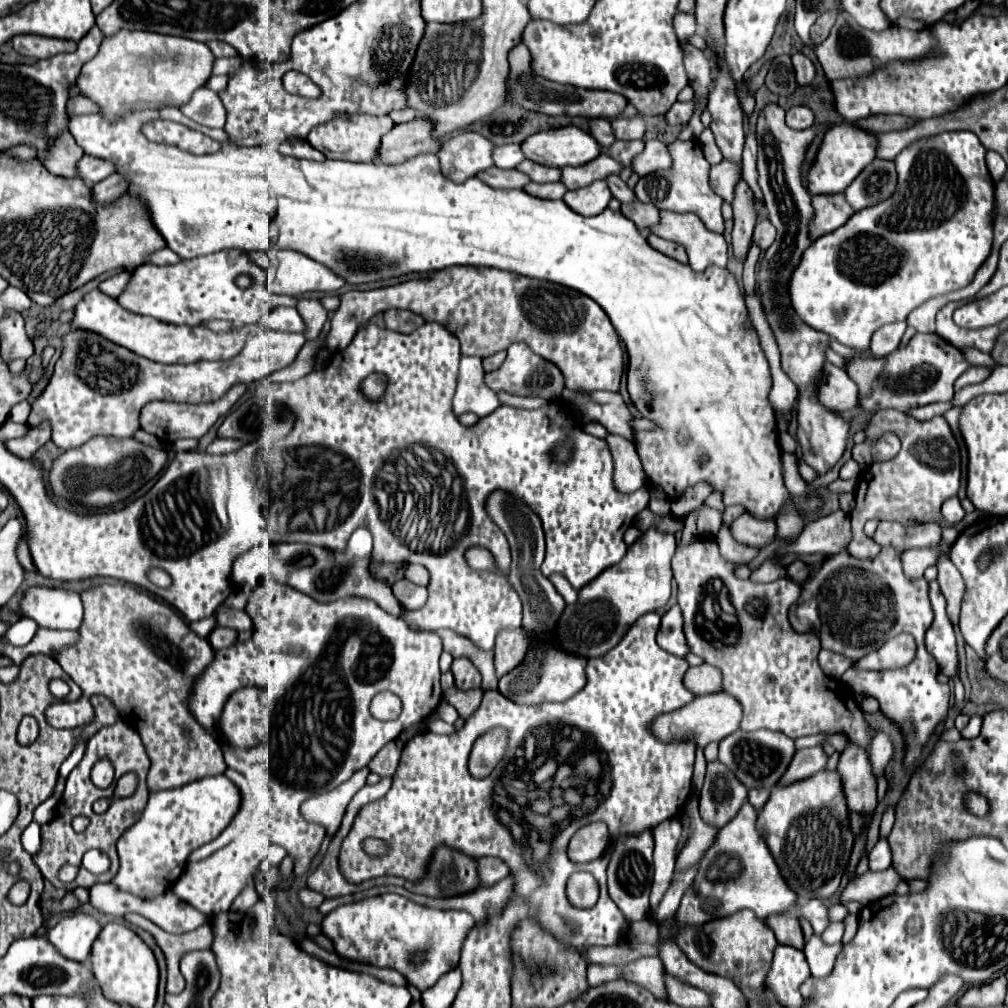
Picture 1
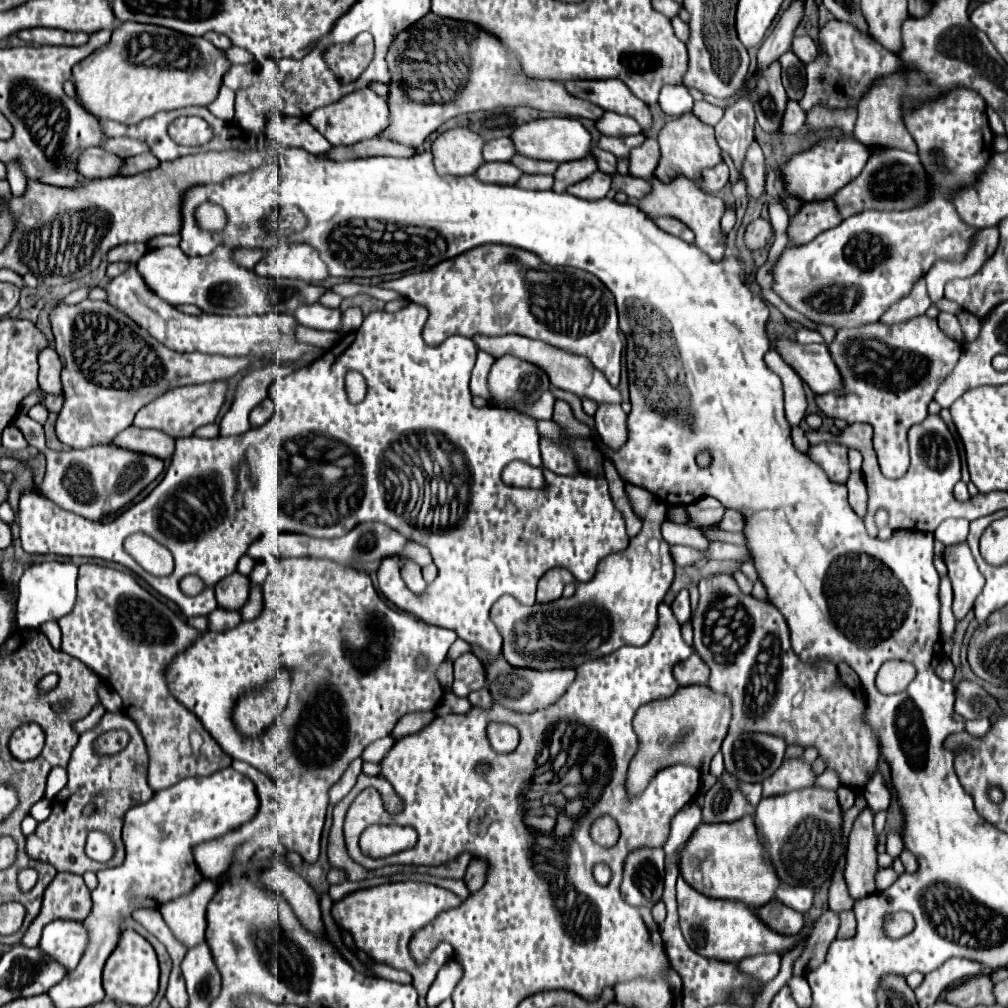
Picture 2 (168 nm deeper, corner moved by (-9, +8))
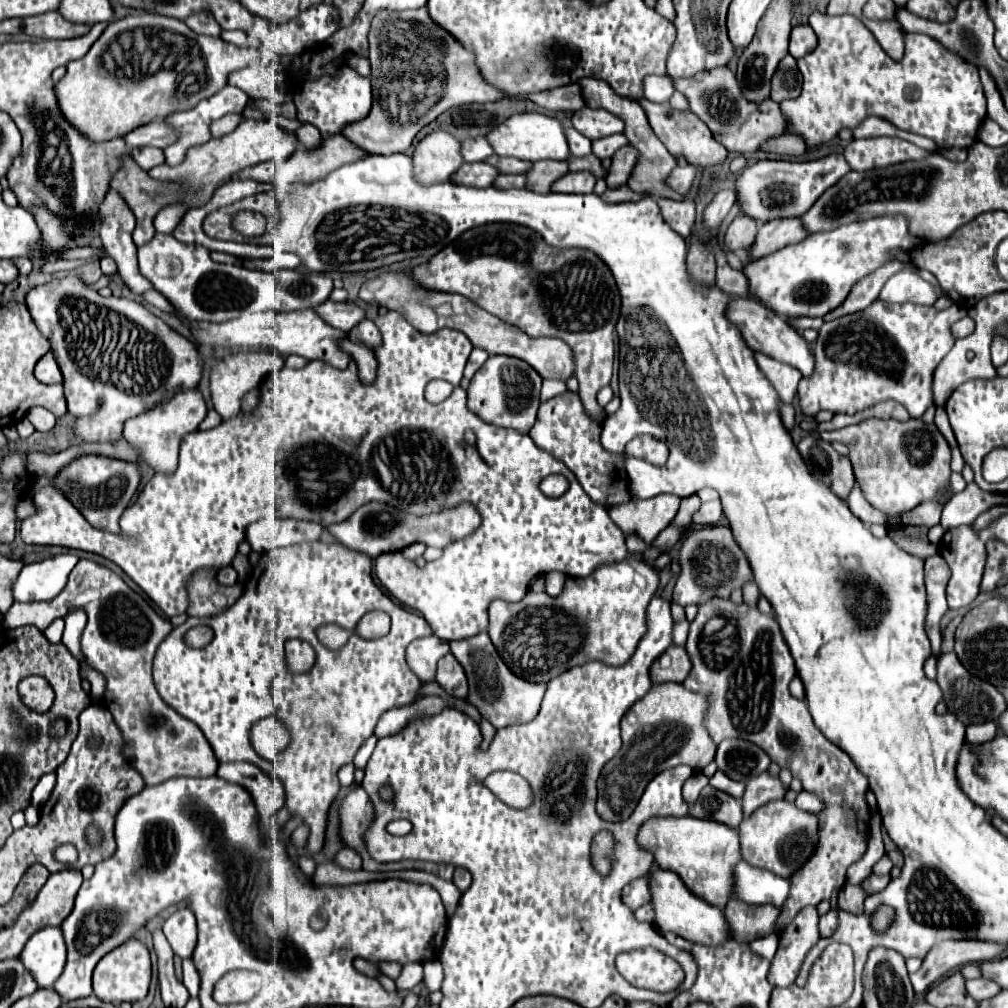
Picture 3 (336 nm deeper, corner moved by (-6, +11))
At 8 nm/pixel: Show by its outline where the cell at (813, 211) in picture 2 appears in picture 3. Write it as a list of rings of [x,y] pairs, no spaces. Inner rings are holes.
[[[787,217],[787,219],[773,219],[761,225],[757,233],[757,241],[753,243],[751,255],[755,259],[769,255],[781,247],[793,245],[803,241],[809,235],[809,231],[803,227],[799,217]]]

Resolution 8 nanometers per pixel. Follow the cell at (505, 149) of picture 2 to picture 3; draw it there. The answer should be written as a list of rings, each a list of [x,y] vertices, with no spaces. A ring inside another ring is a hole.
[[[475,137],[463,141],[461,153],[465,153],[465,161],[485,161],[487,157],[493,155],[493,147],[485,137]]]

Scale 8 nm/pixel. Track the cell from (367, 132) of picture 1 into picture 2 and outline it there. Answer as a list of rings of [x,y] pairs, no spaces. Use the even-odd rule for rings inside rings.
[[[360,88],[340,98],[336,104],[330,104],[328,108],[318,108],[316,112],[312,112],[312,116],[308,116],[308,120],[332,146],[350,146],[360,140],[378,136],[388,126],[388,104],[374,90]]]

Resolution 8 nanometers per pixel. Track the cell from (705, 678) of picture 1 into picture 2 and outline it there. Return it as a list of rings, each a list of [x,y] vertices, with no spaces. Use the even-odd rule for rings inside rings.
[[[696,652],[688,660],[676,664],[676,668],[672,668],[672,674],[676,676],[676,682],[680,686],[708,684],[708,672],[710,672],[708,666],[702,662],[700,656],[696,656]]]

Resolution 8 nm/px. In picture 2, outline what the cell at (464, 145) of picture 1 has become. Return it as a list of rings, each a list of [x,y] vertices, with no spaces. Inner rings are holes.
[[[452,128],[432,142],[434,168],[440,176],[468,176],[484,164],[484,138],[468,128]]]

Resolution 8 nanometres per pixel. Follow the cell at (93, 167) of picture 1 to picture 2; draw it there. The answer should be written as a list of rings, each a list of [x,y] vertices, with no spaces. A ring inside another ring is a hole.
[[[116,136],[116,138],[108,138],[104,142],[104,148],[120,158],[130,158],[136,154],[144,154],[148,152],[148,144],[144,144],[142,140],[132,140],[128,136]]]

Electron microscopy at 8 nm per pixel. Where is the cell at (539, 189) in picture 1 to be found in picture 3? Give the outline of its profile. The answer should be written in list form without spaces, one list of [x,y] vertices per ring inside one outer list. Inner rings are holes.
[[[501,175],[501,177],[497,177],[495,185],[497,185],[499,189],[525,187],[525,185],[527,185],[527,177],[525,177],[525,175]]]

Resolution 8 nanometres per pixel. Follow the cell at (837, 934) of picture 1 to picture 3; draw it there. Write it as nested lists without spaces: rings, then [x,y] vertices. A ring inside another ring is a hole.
[[[815,907],[801,909],[795,919],[785,927],[777,957],[771,961],[769,983],[773,987],[787,987],[799,975],[799,969],[811,951],[811,947],[821,939],[819,935],[819,913]]]

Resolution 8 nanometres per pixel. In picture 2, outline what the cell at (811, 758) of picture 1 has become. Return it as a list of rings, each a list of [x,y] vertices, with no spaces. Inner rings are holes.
[[[800,758],[788,760],[784,762],[774,776],[768,776],[768,780],[762,782],[762,792],[764,798],[768,796],[778,796],[778,794],[786,794],[792,790],[800,790],[800,788],[808,788],[812,786],[816,780],[810,764],[804,764]]]

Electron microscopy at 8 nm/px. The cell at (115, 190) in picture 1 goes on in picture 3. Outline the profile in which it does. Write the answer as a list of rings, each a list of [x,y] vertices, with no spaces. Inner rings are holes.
[[[145,147],[145,149],[133,149],[131,157],[135,159],[135,163],[143,169],[149,171],[151,167],[157,167],[161,163],[165,163],[165,155],[161,149],[157,147]]]

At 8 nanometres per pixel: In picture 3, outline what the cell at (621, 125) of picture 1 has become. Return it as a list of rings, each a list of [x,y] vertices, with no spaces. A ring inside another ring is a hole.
[[[583,107],[573,115],[573,127],[593,141],[599,137],[623,133],[625,123],[619,117],[615,117],[613,113],[607,113],[605,109]]]

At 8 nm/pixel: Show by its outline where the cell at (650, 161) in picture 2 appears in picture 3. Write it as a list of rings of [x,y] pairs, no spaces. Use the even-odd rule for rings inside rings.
[[[625,145],[613,155],[613,163],[609,167],[609,177],[607,177],[607,187],[619,187],[625,185],[627,179],[631,177],[641,153],[633,145]]]

